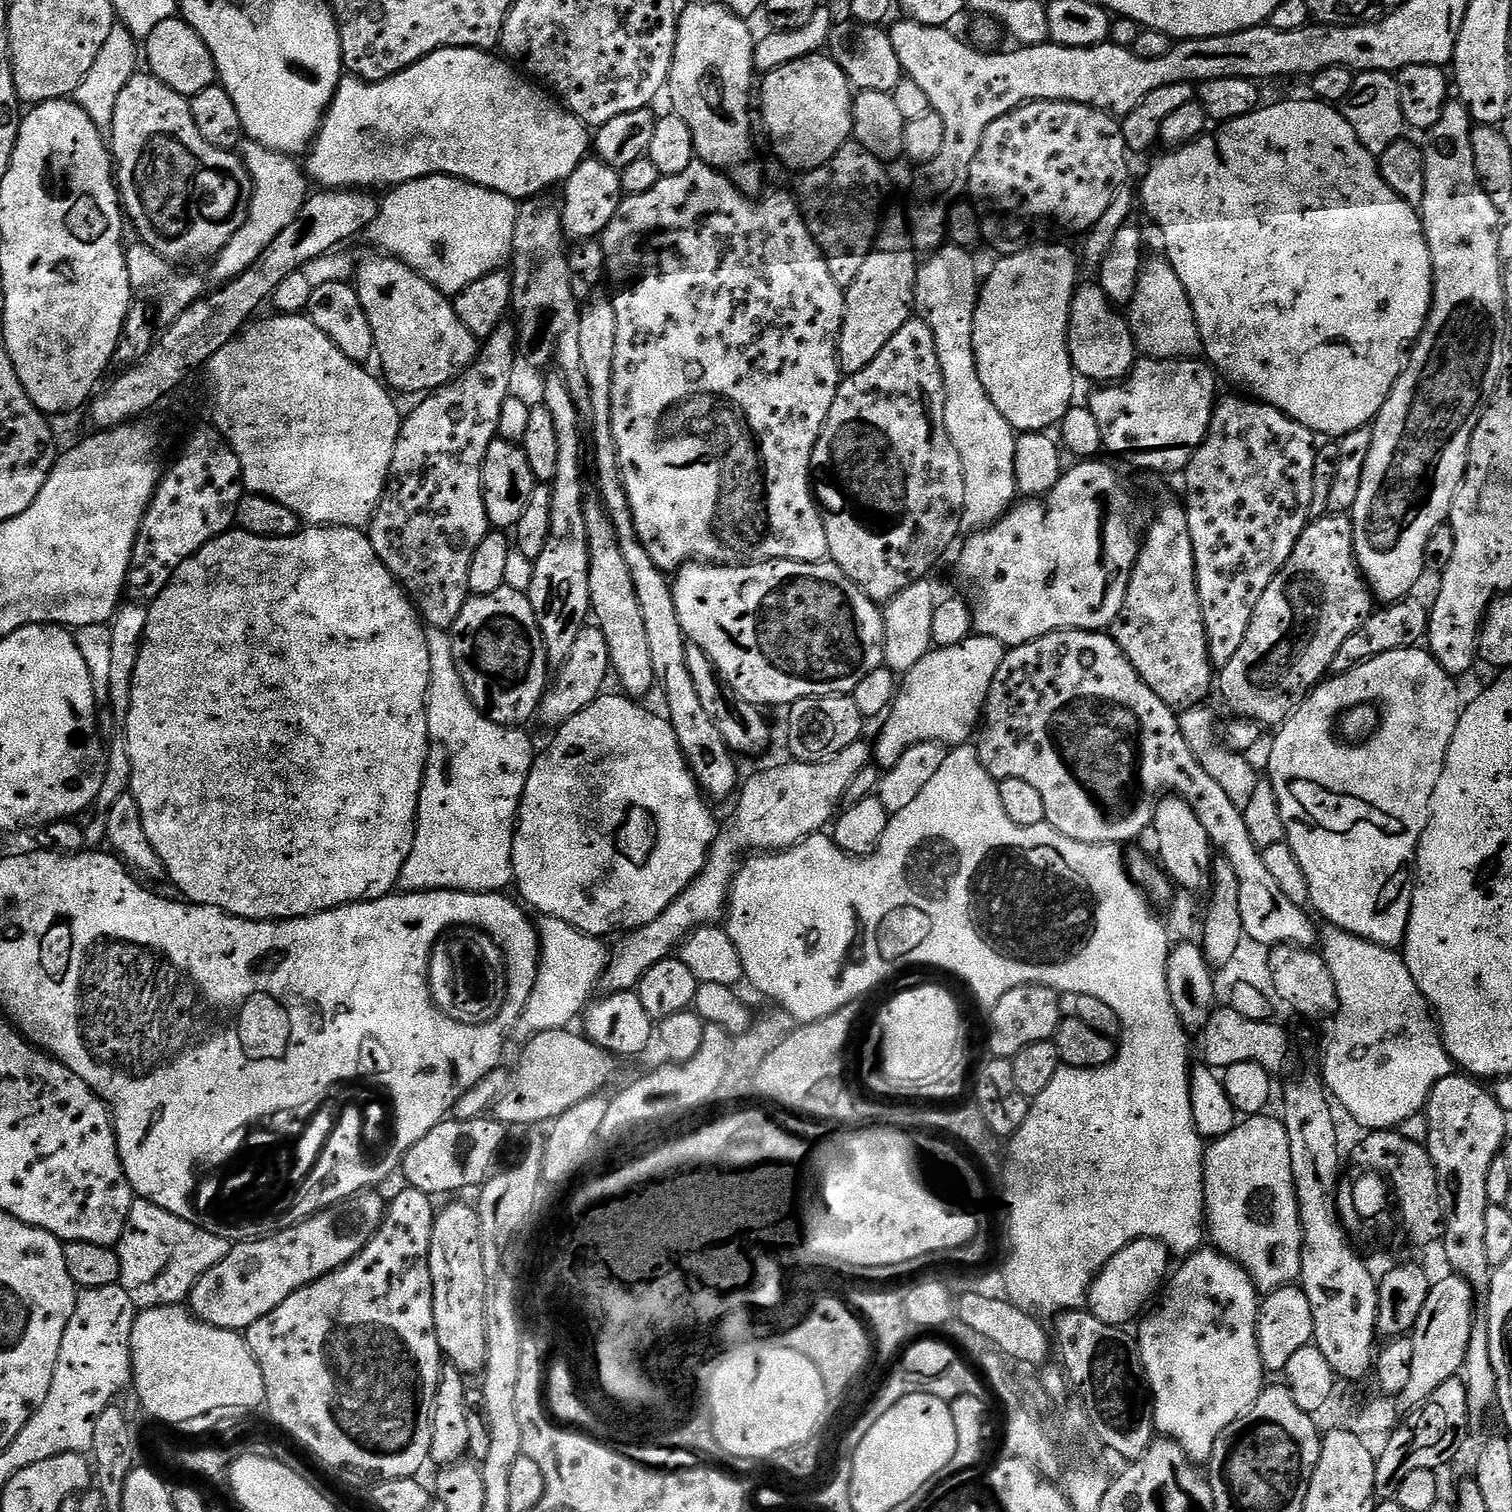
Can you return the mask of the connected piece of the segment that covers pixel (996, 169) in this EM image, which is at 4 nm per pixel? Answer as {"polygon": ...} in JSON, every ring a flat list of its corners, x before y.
{"polygon":[[1034,100,990,122,982,134,978,154,970,162,967,195,980,216,980,234,996,254,1021,252,1037,242,1060,238,1063,232,1087,233,1114,202,1117,188,1128,176,1130,153,1124,144,1121,121,1102,108,1068,104,1065,100]]}

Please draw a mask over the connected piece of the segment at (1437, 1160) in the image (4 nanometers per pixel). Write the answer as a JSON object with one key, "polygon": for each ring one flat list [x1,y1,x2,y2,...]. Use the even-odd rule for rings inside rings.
{"polygon":[[1453,1074,1442,1078,1428,1095,1428,1140,1426,1147,1434,1162,1434,1170,1440,1187,1440,1204,1444,1208,1444,1256,1455,1275,1461,1276,1473,1289,1487,1289,1490,1283,1490,1269,1486,1258,1486,1210,1488,1195,1486,1194,1486,1174,1490,1174,1490,1166,1501,1155,1508,1132,1509,1117,1502,1110,1495,1095,1483,1088,1467,1074]]}

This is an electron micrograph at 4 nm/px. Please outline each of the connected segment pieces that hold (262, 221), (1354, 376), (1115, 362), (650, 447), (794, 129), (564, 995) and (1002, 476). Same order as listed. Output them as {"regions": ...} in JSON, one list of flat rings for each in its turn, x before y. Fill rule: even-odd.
{"regions":[[[245,143,242,148,242,159,252,180,252,200,248,207,248,218,243,226,235,232,230,242,223,247,211,265,211,281,223,286,240,276,254,264,264,252,266,246,296,220,302,210,304,201,310,195,309,177,305,169,295,164,293,157,287,152,275,152,261,144]],[[1315,98,1307,99,1284,100,1281,104,1265,103,1255,112,1223,121,1217,132,1205,131,1197,140,1181,144,1175,150,1164,150,1145,170,1140,192,1138,188,1138,200,1144,203,1145,214,1160,227,1163,255,1174,274,1178,274,1178,282,1182,282,1190,298,1207,363,1223,379,1225,376,1230,383,1245,388,1240,390,1261,404,1274,406,1321,437,1339,438,1350,434,1350,430,1369,427,1382,410,1394,382,1400,377,1406,357,1422,334,1428,321,1428,311,1432,309,1432,259,1419,211,1386,186,1377,157,1372,156,1362,142,1358,142,1358,134,1354,134,1350,122,1346,122,1333,105]],[[1081,283,1072,296,1068,319,1068,353,1077,377,1093,380,1093,385,1115,384,1131,373,1138,359,1136,339,1123,315,1102,294,1099,283]],[[697,158,692,161,690,166,686,166,686,170,682,170,682,174,661,176,660,181,654,186,654,190,646,190,646,194,625,195,621,199,614,218,602,234,602,243,606,254,606,276,609,281,613,280,616,283,616,292,614,291,612,301,614,302,614,314,618,318,618,342,614,346,612,437,616,443,616,453,622,470,622,482,626,486,626,494,630,498,630,510,634,518,634,526,638,530,638,538,642,542,642,546,646,546,646,554,650,554,650,558,654,558,656,565,666,574,675,573,683,564,696,561,735,565,737,562,759,562,761,560,800,560,804,564,818,564,829,559,826,526,819,503,814,495,812,451,822,434,822,426,830,414,830,406,834,406,836,391,839,390,842,379,840,359,836,357,836,347,840,341,840,331,842,330,845,289,840,288,838,282,834,282,834,278,830,274,830,266,826,266,826,258,806,226,804,215,800,213,800,205,797,204,795,195,791,191,767,192,765,191,759,198,753,198,749,193,740,191,729,176,725,176,711,164,703,164]],[[817,54,814,56,803,56,798,58,794,62,790,62,786,66,778,66,778,70,767,73,763,77,764,85,759,85,758,96,760,92,760,108,758,108,759,115,764,118,764,125,768,131,768,139,770,141,771,147,776,148,776,152,780,155,780,160,784,164,789,164,792,168,800,168,799,170,807,170,810,168,817,168,822,166,828,160,833,160,833,158,838,154,838,150,844,144,849,143,853,139,852,134,852,101,854,99,854,89,851,84,849,84,846,74,842,69,840,69,835,62,832,61,831,55,828,54]],[[549,916,539,921,538,931,540,934,538,974,534,990,530,990,530,999,526,1001,526,1010,522,1010,522,1018,518,1018,512,1031,513,1041,527,1042,538,1034,546,1034,550,1030,565,1030,575,1025,572,1023,575,1020,577,1023,578,1017,593,999,608,965,609,949,601,937,579,932,574,926]],[[945,243,927,257,928,260,916,270,916,299,914,312,919,319,930,326,934,334,934,346,938,352,938,366,942,366,944,383,944,421,950,442,962,458,962,470,966,478,966,502,960,519,961,529,969,533,979,532,981,528,995,524,1017,503,1018,493,1014,478,1014,446,1017,433,1008,425,1006,418,998,414,994,402,986,394,986,386,978,378,978,366,974,358,974,310,982,287,981,277,976,277,976,260,973,253,957,244]]]}

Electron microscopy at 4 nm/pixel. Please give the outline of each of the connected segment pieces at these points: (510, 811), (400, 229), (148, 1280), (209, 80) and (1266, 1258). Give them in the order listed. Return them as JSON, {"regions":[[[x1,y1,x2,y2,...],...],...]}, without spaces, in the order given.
{"regions":[[[432,630,428,632,428,649,430,650,430,686,428,687,428,765,424,771,424,785,420,791,420,801,416,811,416,833,414,846,410,850,410,858,406,858,406,866,402,866,402,874,398,878,396,888,406,892,504,892,513,883,512,879,512,843,516,833,516,822,520,814,520,799,526,790,526,778,530,778,534,751,532,740,516,726,505,726,489,720,484,713,477,710,462,678,458,674,458,666,454,662,452,637,447,631]],[[423,176,417,180,396,185,385,196,388,197,383,197,380,200,379,214,372,219,372,225,366,229,366,237,368,236,369,242,376,247,373,249,401,260,403,264,410,266,410,270,414,270,422,278,426,278,426,282,433,284,445,296,449,298,455,297,456,293,461,292,466,286,470,286,470,282,478,282,478,278,482,278,486,274,499,272,509,263,512,254,512,243,514,242,514,222,516,221,518,204,517,201,512,200,506,194,498,194,489,188,459,180,456,176]],[[133,1199,132,1209,124,1227,124,1233,118,1245,121,1265,140,1264,140,1284,144,1288,165,1288,168,1293,162,1297,163,1303,183,1305,194,1290,194,1286,222,1258,226,1258,230,1242,226,1238,212,1234,207,1226,199,1228,195,1224,178,1218,170,1210,162,1210,162,1206,154,1206,149,1200]],[[183,18,158,22,158,26,150,30,147,40,143,41,142,56,145,61,148,59,147,71,151,75,185,98,194,97,217,83,216,63,206,42,198,38,198,34]],[[1268,1115,1245,1117,1223,1137,1209,1143,1203,1168,1205,1227,1209,1241,1217,1251,1242,1265,1257,1291,1264,1294,1289,1287,1299,1279,1301,1242,1304,1241,1293,1184,1290,1140,1283,1121]]]}

